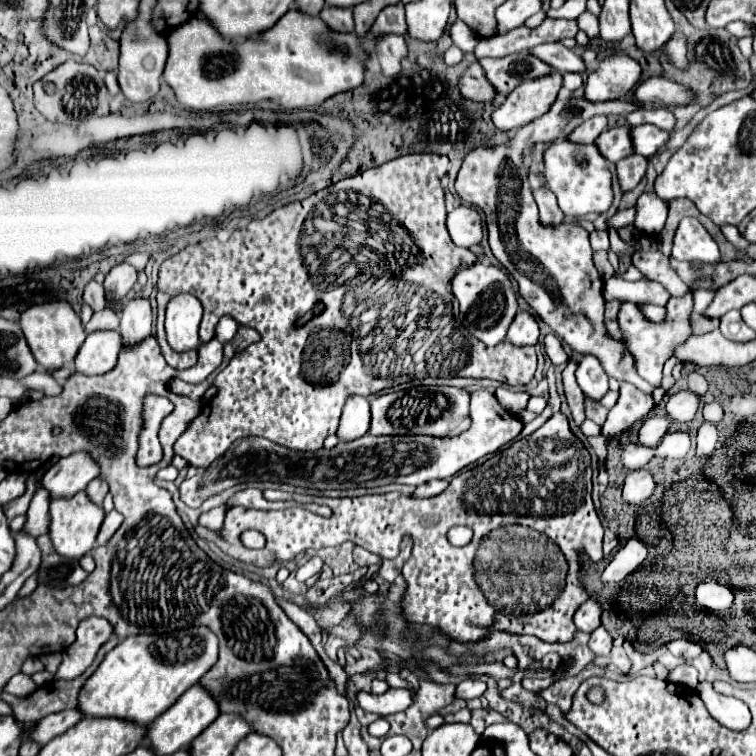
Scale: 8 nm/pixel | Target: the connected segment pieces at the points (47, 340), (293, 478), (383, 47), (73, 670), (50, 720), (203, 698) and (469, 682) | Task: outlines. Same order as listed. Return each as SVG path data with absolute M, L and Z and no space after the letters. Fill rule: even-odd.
M54 301L54 303L34 305L34 307L26 309L26 313L22 313L22 317L20 317L20 327L26 335L26 341L32 349L38 365L42 365L46 371L56 371L64 363L74 361L80 345L86 339L78 313L74 313L74 309L66 301Z
M484 389L470 393L470 427L448 439L430 435L402 435L402 437L372 437L364 435L348 443L340 443L334 449L320 449L316 453L292 451L260 437L244 437L232 443L230 449L218 457L202 475L184 479L180 485L180 497L188 507L198 509L202 501L228 487L248 481L272 481L288 483L304 489L356 489L356 487L380 487L390 483L424 485L432 479L452 479L464 467L476 463L480 457L498 451L502 445L514 441L524 429L522 421L500 407L496 397Z
M384 35L376 39L376 57L382 65L382 73L386 77L394 77L402 71L402 59L408 55L408 47L402 35Z
M98 617L84 619L78 625L76 641L62 653L64 661L56 671L54 679L72 681L78 675L82 675L92 665L100 645L106 643L112 633L114 633L114 627L106 619L98 619Z
M78 709L52 713L46 719L40 719L36 723L36 729L30 735L24 735L24 739L32 739L32 741L38 741L40 745L44 745L44 743L52 741L54 737L62 735L64 731L68 731L70 727L74 727L80 719L82 719L82 713Z
M198 683L198 685L190 687L190 691L186 691L186 695L182 695L182 699L178 699L178 703L174 703L174 707L170 707L170 711L164 711L150 725L150 735L148 735L150 747L154 747L154 751L158 751L158 755L168 755L182 747L190 747L194 737L198 737L218 715L220 715L218 703L214 703L214 697L204 689L204 685Z
M464 679L462 683L456 685L456 691L454 691L454 697L458 699L474 699L474 697L482 697L486 691L486 683L480 681L480 679Z

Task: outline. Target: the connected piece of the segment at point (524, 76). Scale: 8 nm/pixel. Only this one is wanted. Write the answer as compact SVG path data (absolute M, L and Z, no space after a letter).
M526 51L506 55L502 59L480 59L478 63L482 65L486 79L500 97L506 97L520 81L530 81L552 71L550 67L546 67L546 63L534 59Z

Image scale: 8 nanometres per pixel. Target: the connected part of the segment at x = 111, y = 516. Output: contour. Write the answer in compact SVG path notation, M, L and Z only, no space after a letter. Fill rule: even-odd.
M110 511L100 527L100 533L98 533L98 545L106 545L108 539L114 535L114 531L120 527L122 523L122 515L118 511Z

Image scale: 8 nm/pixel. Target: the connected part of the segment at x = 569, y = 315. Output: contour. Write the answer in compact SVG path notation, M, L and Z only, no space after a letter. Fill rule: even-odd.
M580 97L564 103L558 99L548 113L534 119L500 147L478 147L470 151L456 177L456 193L462 201L480 207L486 215L488 243L494 257L506 267L506 271L518 281L520 295L538 313L538 317L576 353L592 353L602 361L608 377L632 383L640 391L652 395L654 387L646 383L636 371L634 361L626 355L622 341L610 339L604 329L604 281L592 263L592 247L588 241L588 231L576 223L561 223L546 227L538 219L538 207L530 191L528 171L522 163L522 153L530 149L536 141L566 139L574 127L588 121L594 115L620 113L642 109L642 103L632 101L604 101L590 103Z

